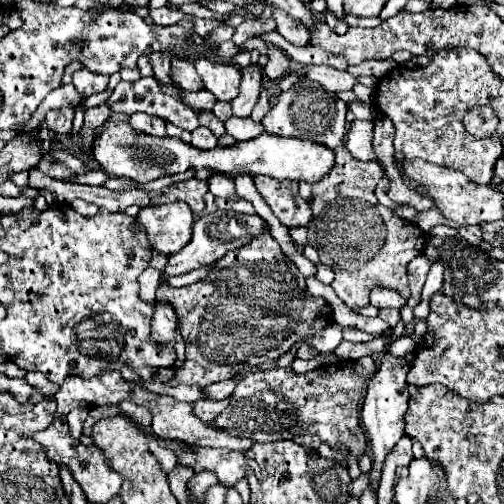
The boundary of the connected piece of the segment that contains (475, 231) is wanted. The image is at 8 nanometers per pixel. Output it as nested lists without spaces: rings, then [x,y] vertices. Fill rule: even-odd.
[[[459,226],[457,232],[469,244],[481,244],[481,240],[483,240],[483,234],[481,234],[481,228],[479,226]]]

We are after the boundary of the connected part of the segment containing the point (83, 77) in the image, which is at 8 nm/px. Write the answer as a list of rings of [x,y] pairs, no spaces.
[[[82,69],[72,75],[72,83],[75,84],[75,88],[83,96],[89,97],[105,90],[107,84],[109,84],[109,78],[107,76],[99,76],[99,74],[90,72],[87,69]]]

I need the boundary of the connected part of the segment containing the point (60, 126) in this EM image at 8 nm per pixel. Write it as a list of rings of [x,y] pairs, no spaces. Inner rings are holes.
[[[73,106],[51,110],[51,112],[47,112],[45,122],[47,122],[47,126],[49,126],[51,132],[69,134],[71,132],[71,124],[73,124],[73,114],[75,114],[75,108]]]

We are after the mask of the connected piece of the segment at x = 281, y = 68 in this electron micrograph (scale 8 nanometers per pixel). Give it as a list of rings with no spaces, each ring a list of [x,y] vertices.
[[[269,46],[267,56],[269,56],[269,62],[267,62],[267,66],[265,66],[265,76],[267,76],[269,80],[281,80],[283,76],[289,74],[289,70],[291,70],[291,60],[289,60],[289,56],[287,56],[283,50],[279,50],[279,48],[275,48],[275,46]]]

